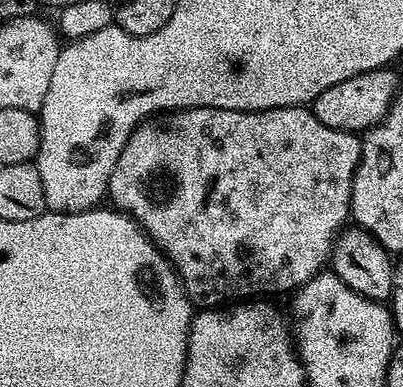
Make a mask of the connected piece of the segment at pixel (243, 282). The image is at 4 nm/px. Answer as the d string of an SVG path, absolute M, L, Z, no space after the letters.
M293 105L293 106L292 106L292 107L276 107L276 108L275 108L275 109L261 109L261 110L260 110L260 111L236 111L236 110L235 110L235 109L221 109L221 108L220 108L220 107L196 107L196 108L195 108L195 109L183 109L183 110L181 110L181 111L174 111L174 112L171 112L171 113L170 113L170 114L169 114L169 115L166 115L166 116L163 116L163 117L162 117L162 118L161 118L161 119L150 119L150 120L147 120L147 121L146 121L146 122L145 122L145 123L143 123L143 124L141 124L141 125L139 125L139 126L138 126L138 128L137 128L137 129L135 129L135 130L134 130L134 132L133 132L133 133L131 133L131 135L130 135L130 138L129 138L129 139L127 139L127 140L126 140L126 146L124 146L124 147L123 147L123 149L122 149L122 150L121 150L121 151L120 151L120 159L116 159L116 167L115 167L115 168L114 168L114 170L113 170L113 171L112 171L112 175L111 175L111 176L110 176L110 187L109 187L109 190L108 190L108 201L109 201L109 204L110 204L110 205L111 205L111 206L113 206L113 208L115 208L115 209L117 209L117 210L119 210L119 211L121 211L121 212L123 212L123 213L125 213L125 214L126 214L126 216L127 216L127 217L131 217L131 219L132 219L132 220L134 220L134 222L136 222L136 223L137 223L137 225L139 225L139 227L140 227L140 228L142 228L142 229L143 229L143 231L145 231L145 232L146 232L146 235L147 235L147 237L149 237L149 238L150 238L150 240L151 240L151 241L153 241L153 242L154 242L154 246L155 246L155 247L156 247L156 248L157 248L157 249L158 249L158 250L160 250L160 252L162 252L162 253L163 253L163 254L164 254L164 255L165 255L165 257L166 257L166 258L167 258L167 259L168 259L168 260L170 260L170 264L171 264L171 265L173 265L173 267L174 267L174 269L175 269L175 271L176 271L176 272L177 272L177 273L178 273L178 278L179 278L179 279L181 279L181 280L182 280L182 286L183 286L183 287L185 287L185 289L186 289L186 296L187 296L187 297L189 297L189 298L190 298L190 300L191 300L191 302L193 302L193 304L194 304L194 305L195 305L195 306L198 306L198 307L222 307L222 306L225 306L225 305L226 305L226 304L227 304L227 303L238 303L238 302L241 302L241 301L242 301L242 300L243 300L243 299L258 299L258 298L261 298L261 297L262 297L262 296L263 296L263 295L270 295L270 294L266 294L266 293L287 293L287 295L290 295L290 294L293 294L293 293L294 293L294 292L295 292L295 291L296 291L296 290L298 290L298 288L299 288L299 287L300 287L300 286L302 286L302 285L303 285L303 284L304 284L304 283L308 283L308 282L309 282L309 281L310 281L310 280L312 280L312 278L313 278L313 277L314 277L314 276L316 276L316 275L317 275L317 273L321 273L321 272L323 272L323 270L325 270L325 269L326 269L326 268L327 268L327 265L328 265L328 262L329 262L329 261L330 261L330 260L331 260L331 254L332 254L332 253L333 253L333 252L334 252L334 241L335 241L335 240L336 240L336 238L338 238L338 234L339 234L339 233L341 233L341 232L342 232L342 230L343 230L343 229L345 229L345 228L347 228L347 225L348 225L348 222L349 222L349 221L350 221L350 220L351 220L351 216L350 216L350 196L351 196L351 195L352 195L352 179L353 179L353 178L354 178L354 172L355 172L355 171L356 171L356 167L357 167L357 166L358 166L358 164L359 164L359 163L360 163L360 155L361 155L361 154L362 154L362 138L361 138L361 136L359 136L359 134L357 134L357 133L349 133L349 132L348 132L348 131L336 131L336 130L335 130L335 129L333 129L333 128L332 128L332 127L324 127L324 123L320 123L320 119L316 119L316 115L315 115L315 114L314 114L314 112L312 112L312 111L311 111L311 110L310 110L310 109L309 109L309 108L306 108L306 107L303 107L303 106L301 106L301 105Z

